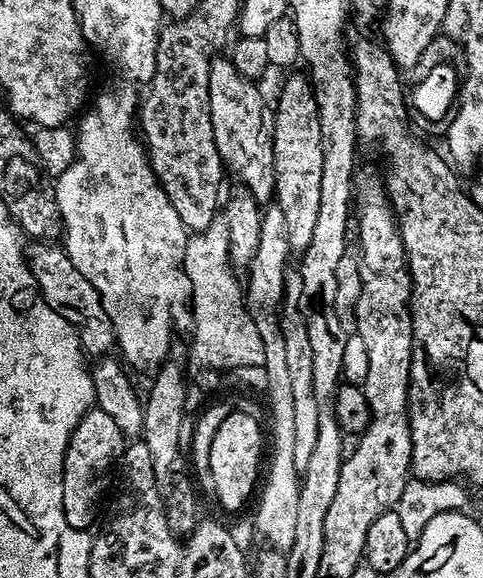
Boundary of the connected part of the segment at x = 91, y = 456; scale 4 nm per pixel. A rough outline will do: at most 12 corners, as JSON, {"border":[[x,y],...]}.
{"border":[[94,407],[72,430],[62,507],[91,528],[126,440]]}

